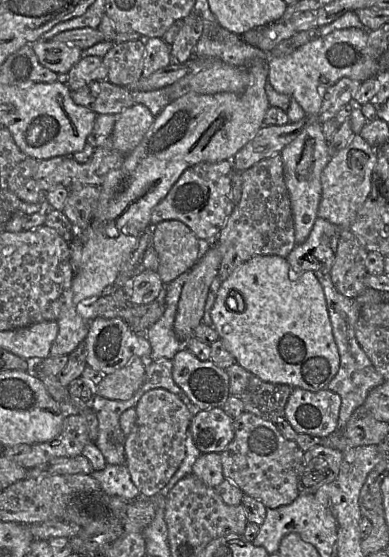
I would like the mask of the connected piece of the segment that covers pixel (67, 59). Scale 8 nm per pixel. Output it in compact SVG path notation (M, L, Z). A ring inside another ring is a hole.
M37 40L32 47L41 65L57 74L68 73L83 56L79 47L52 40Z

